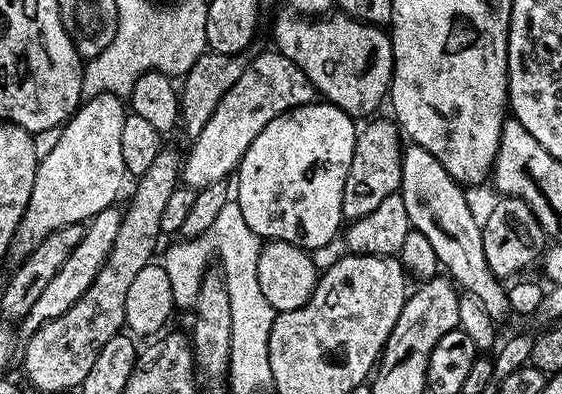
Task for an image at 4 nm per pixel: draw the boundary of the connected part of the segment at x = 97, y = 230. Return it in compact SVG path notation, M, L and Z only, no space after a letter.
M111 207L90 218L84 239L80 239L76 251L72 251L72 255L64 259L64 267L56 271L56 276L48 282L38 302L32 306L32 311L28 311L28 315L24 315L24 319L20 322L20 333L22 329L23 338L36 335L41 325L64 315L64 311L68 311L68 307L72 307L72 303L76 303L76 299L80 299L80 295L84 295L84 291L92 287L92 279L96 279L100 267L104 267L104 259L108 259L108 253L112 251L112 243L116 243L116 233L120 231L123 214L121 208Z

